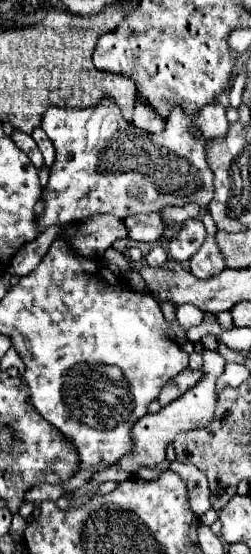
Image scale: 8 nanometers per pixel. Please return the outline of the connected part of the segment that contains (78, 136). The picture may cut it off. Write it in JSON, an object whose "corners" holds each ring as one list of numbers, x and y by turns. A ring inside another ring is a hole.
{"corners":[[102,99,98,105,84,109,48,107,40,127,56,149,50,181,42,191,44,209,36,219,36,227,46,231,54,225,68,225,80,217,86,219,100,213,126,219,136,213,162,211,168,205,198,203,208,207,214,185,204,157,204,141,226,135,228,119,220,103,208,103,194,115,174,107,164,131,148,133,134,127,132,121,122,119,122,111,112,99],[192,121,196,121,204,139,190,137,188,127]]}

